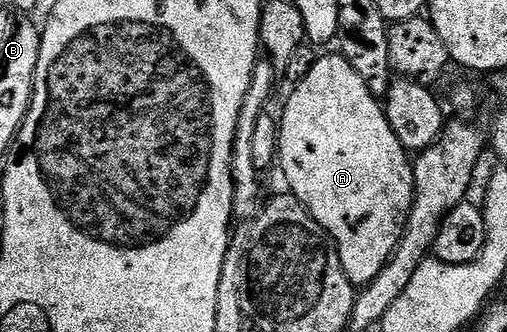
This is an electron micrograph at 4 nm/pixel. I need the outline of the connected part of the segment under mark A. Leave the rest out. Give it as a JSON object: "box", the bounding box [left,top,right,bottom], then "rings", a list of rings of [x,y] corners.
{"box":[278,51,414,287],"rings":[[[332,51],[329,57],[317,56],[314,67],[310,67],[310,75],[295,82],[293,89],[296,90],[289,95],[284,114],[278,117],[278,169],[284,172],[292,188],[289,189],[291,196],[307,207],[312,218],[332,238],[350,283],[353,287],[363,287],[386,267],[408,222],[414,199],[413,162],[409,150],[398,143],[398,135],[394,135],[390,127],[383,104],[339,52]]]}

